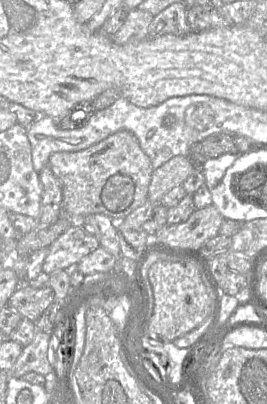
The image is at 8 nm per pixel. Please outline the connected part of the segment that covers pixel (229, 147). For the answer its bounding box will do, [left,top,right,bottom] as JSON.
[187,133,241,167]

